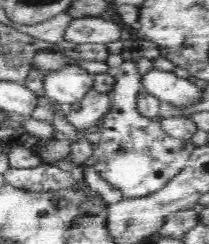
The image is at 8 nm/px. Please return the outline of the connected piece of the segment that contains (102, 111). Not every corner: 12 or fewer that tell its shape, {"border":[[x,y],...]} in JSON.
{"border":[[90,92],[62,107],[76,128],[96,129],[110,110],[112,92]]}

